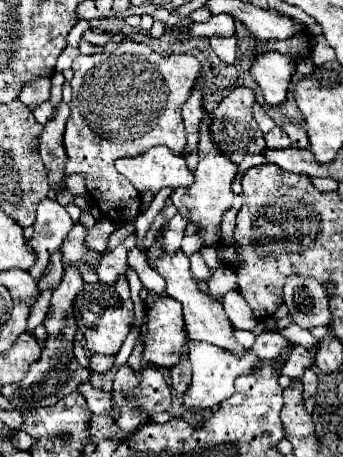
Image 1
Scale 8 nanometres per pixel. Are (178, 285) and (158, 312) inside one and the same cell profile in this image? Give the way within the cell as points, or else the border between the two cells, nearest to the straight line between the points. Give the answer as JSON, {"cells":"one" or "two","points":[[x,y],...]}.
{"cells":"two","points":[[165,295],[168,295],[170,298],[174,298],[174,300],[180,302],[181,309],[183,309],[184,313],[185,329],[188,333],[189,340]]}

